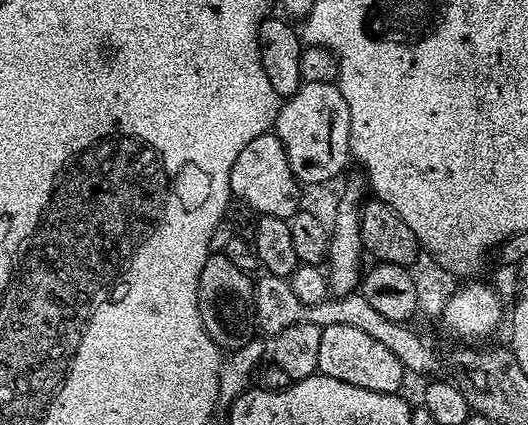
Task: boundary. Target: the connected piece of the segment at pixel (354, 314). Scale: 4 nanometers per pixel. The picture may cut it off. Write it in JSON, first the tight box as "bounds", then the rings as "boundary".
{"bounds":[252,276,440,378],"boundary":[[[261,276],[261,281],[257,280],[254,285],[252,295],[252,308],[254,310],[254,325],[257,330],[260,329],[267,335],[275,335],[280,333],[286,327],[290,327],[299,321],[309,321],[321,327],[325,325],[345,325],[346,327],[358,327],[358,331],[366,331],[366,335],[370,335],[370,339],[378,339],[378,343],[384,344],[393,355],[398,355],[398,363],[402,363],[402,367],[409,374],[417,373],[418,376],[427,378],[429,375],[436,375],[440,369],[440,361],[432,354],[432,349],[415,333],[414,330],[408,329],[407,324],[386,319],[386,315],[379,314],[374,311],[374,306],[365,299],[358,291],[352,292],[346,296],[341,296],[339,299],[329,299],[318,303],[317,305],[304,305],[302,299],[298,299],[298,295],[294,295],[291,284],[282,277]]]}

